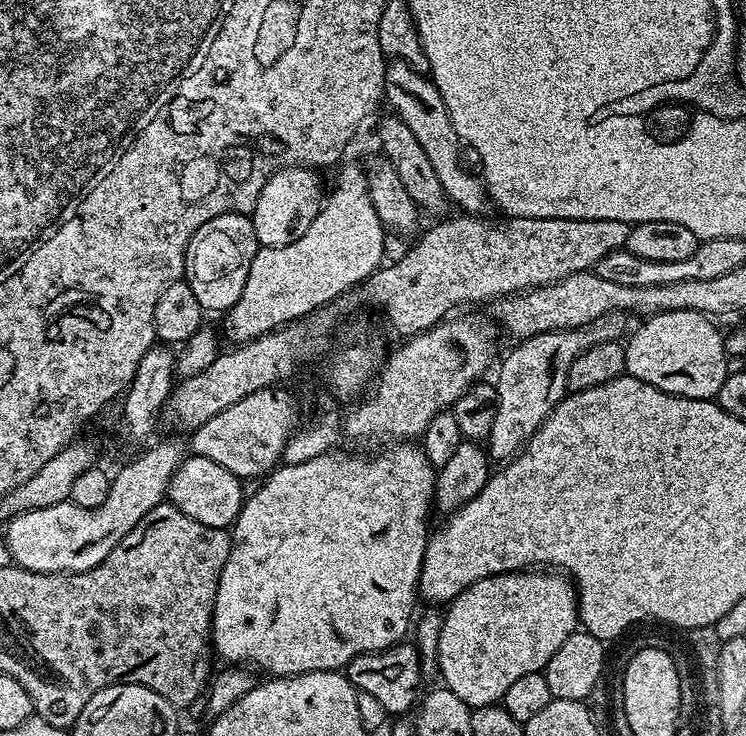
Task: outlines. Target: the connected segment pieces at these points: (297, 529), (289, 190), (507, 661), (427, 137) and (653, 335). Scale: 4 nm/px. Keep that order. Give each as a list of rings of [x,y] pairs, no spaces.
[[[402,442],[385,449],[379,458],[365,461],[358,456],[348,456],[341,450],[324,452],[301,465],[281,463],[263,481],[264,484],[256,493],[244,501],[235,524],[230,529],[232,549],[226,566],[218,578],[216,601],[212,611],[212,645],[217,657],[220,656],[228,666],[256,666],[265,668],[272,678],[281,676],[301,676],[303,672],[334,672],[347,669],[354,658],[366,655],[367,652],[381,652],[401,643],[409,635],[414,624],[412,607],[418,604],[420,571],[422,558],[428,545],[430,527],[428,515],[434,512],[436,497],[437,469],[426,458],[423,447],[416,442]]]
[[[308,166],[279,168],[262,186],[262,194],[258,194],[258,202],[250,213],[256,243],[261,248],[281,248],[306,234],[310,222],[320,213],[322,201],[326,196],[326,188],[320,185],[319,171]]]
[[[525,570],[522,572],[503,572],[497,576],[482,578],[482,582],[474,582],[474,586],[462,590],[462,594],[458,594],[458,598],[454,598],[451,604],[447,605],[443,617],[442,630],[438,638],[438,654],[436,655],[438,676],[439,679],[444,679],[441,680],[443,687],[458,694],[458,698],[462,698],[462,702],[466,702],[469,708],[473,709],[500,704],[506,690],[510,690],[510,685],[515,680],[526,674],[543,672],[545,666],[550,662],[550,658],[554,658],[554,650],[558,650],[558,646],[562,646],[562,642],[566,642],[566,638],[570,638],[570,634],[577,631],[580,610],[576,602],[576,586],[567,575],[556,570]]]
[[[401,60],[391,61],[384,70],[384,100],[391,111],[406,126],[410,126],[410,134],[422,146],[426,158],[430,158],[434,166],[434,174],[438,174],[438,182],[442,182],[442,190],[449,201],[457,204],[464,214],[480,214],[484,207],[489,207],[490,197],[487,187],[479,175],[476,176],[460,161],[462,141],[454,130],[454,122],[450,122],[450,114],[446,110],[446,102],[436,88],[431,75],[411,68]]]
[[[670,310],[669,312],[659,312],[647,317],[643,322],[637,323],[640,325],[637,326],[636,333],[634,333],[634,328],[624,344],[625,373],[671,396],[715,400],[722,390],[722,382],[726,382],[730,371],[730,365],[728,365],[730,353],[726,347],[725,337],[723,335],[720,337],[719,330],[708,320],[711,319],[703,312]]]

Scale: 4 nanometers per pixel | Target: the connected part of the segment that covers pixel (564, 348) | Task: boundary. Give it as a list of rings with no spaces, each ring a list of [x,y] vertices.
[[[611,312],[581,328],[539,332],[526,337],[525,340],[519,341],[515,345],[517,348],[501,362],[500,373],[494,377],[496,413],[494,414],[494,426],[490,426],[490,434],[486,441],[486,451],[493,461],[507,462],[527,444],[530,437],[540,429],[542,422],[546,422],[548,415],[558,407],[568,392],[568,375],[574,358],[578,358],[578,354],[590,350],[590,346],[595,344],[610,342],[611,340],[619,341],[629,331],[628,320],[629,317],[625,313]]]

